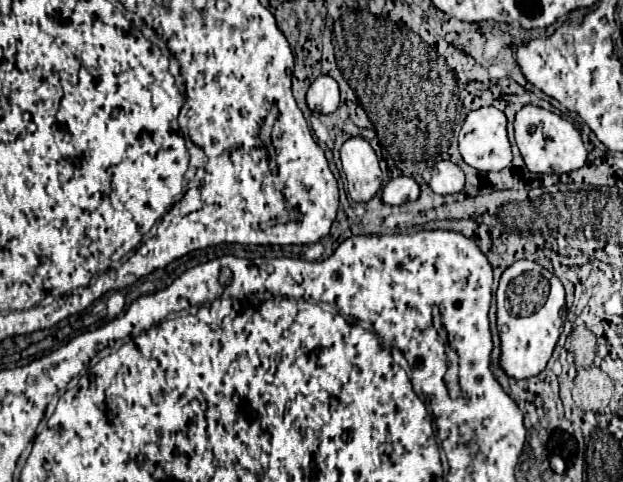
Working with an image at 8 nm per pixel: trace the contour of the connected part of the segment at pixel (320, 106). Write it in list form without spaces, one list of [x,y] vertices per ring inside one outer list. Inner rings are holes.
[[[320,75],[308,89],[306,95],[308,107],[316,113],[334,113],[340,105],[340,91],[336,79],[328,75]]]

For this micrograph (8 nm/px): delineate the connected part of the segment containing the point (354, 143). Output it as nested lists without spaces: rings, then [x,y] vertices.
[[[352,137],[342,145],[340,157],[350,199],[356,203],[370,201],[382,187],[382,171],[370,143],[362,137]]]

